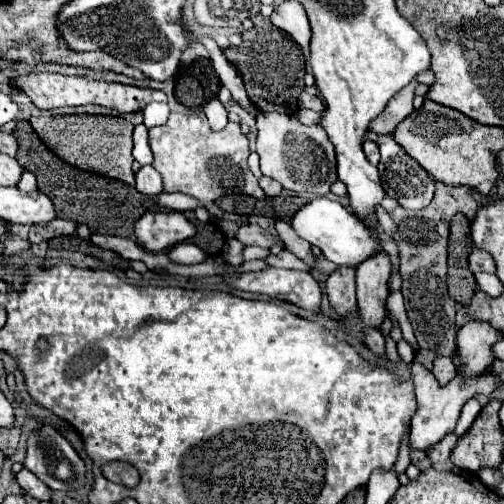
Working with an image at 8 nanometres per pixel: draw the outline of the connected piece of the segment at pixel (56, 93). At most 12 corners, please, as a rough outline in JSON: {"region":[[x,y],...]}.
{"region":[[29,72],[13,78],[41,110],[99,104],[137,112],[165,92]]}

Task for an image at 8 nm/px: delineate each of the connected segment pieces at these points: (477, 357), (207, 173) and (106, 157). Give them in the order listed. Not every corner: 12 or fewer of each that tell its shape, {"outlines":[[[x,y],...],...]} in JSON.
{"outlines":[[[467,322],[457,332],[461,368],[467,380],[493,362],[491,344],[503,334],[485,322]],[[171,114],[149,130],[165,192],[265,198],[239,124]],[[117,116],[29,120],[59,158],[135,184],[133,124]]]}

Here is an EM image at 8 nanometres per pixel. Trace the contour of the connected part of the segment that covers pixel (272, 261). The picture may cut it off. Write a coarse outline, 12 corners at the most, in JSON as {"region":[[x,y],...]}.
{"region":[[283,250],[263,258],[269,266],[311,270],[295,254]]}

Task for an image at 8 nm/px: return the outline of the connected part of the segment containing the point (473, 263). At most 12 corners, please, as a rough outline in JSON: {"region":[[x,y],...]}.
{"region":[[473,248],[471,272],[495,272],[495,260],[487,250]]}

